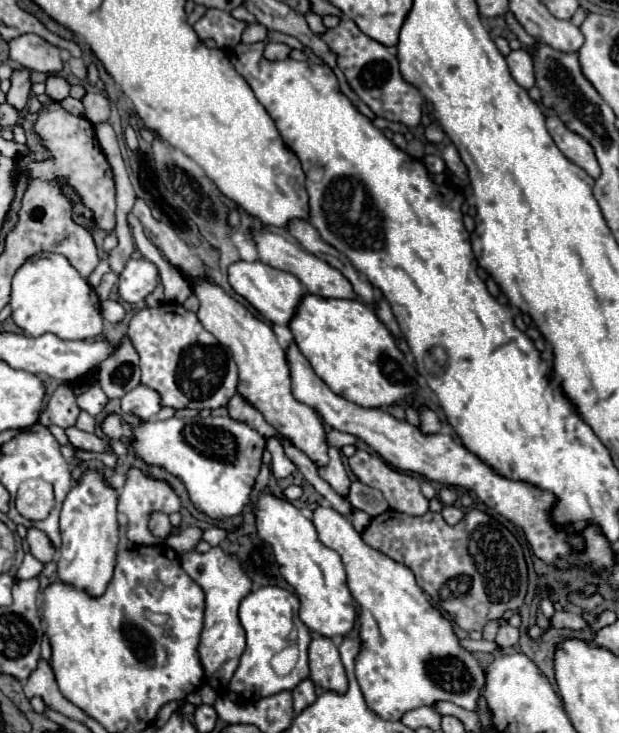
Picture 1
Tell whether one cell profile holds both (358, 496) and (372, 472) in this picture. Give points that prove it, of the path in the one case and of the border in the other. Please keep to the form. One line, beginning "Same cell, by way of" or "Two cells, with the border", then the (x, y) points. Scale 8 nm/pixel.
Two cells, with the border (357, 480), (381, 491), (390, 508)

